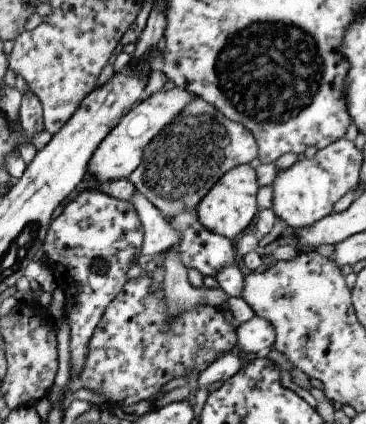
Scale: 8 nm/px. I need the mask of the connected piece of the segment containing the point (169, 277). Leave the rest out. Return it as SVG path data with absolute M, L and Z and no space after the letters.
M169 247L163 257L164 280L163 292L167 301L169 322L175 323L175 315L184 310L191 310L198 304L222 307L230 296L220 288L195 288L188 281L187 267L182 263L179 251Z

